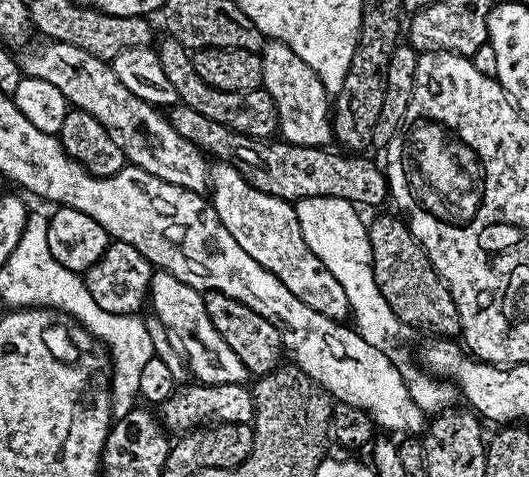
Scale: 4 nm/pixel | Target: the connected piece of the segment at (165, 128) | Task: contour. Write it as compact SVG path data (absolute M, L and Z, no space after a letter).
M49 40L41 44L43 46L34 46L17 55L23 75L48 80L48 84L64 92L73 109L96 116L96 120L104 124L104 132L116 140L129 165L144 168L144 172L160 176L160 180L168 184L188 188L197 194L202 194L210 186L207 155L182 138L159 107L128 92L111 63L92 56L92 52L84 52L84 48L76 48L76 44Z

